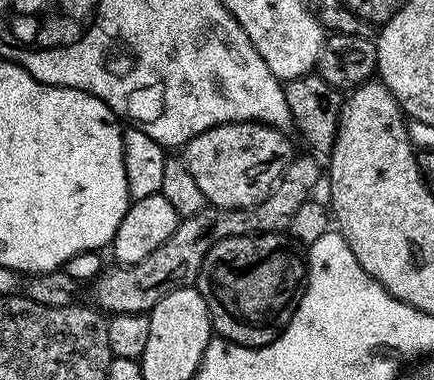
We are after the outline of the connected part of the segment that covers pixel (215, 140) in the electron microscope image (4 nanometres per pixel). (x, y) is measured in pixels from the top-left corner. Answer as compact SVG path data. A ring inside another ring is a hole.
M265 123L218 125L184 144L182 158L211 206L252 207L268 196L294 158L292 143L284 135L281 128L267 127Z

